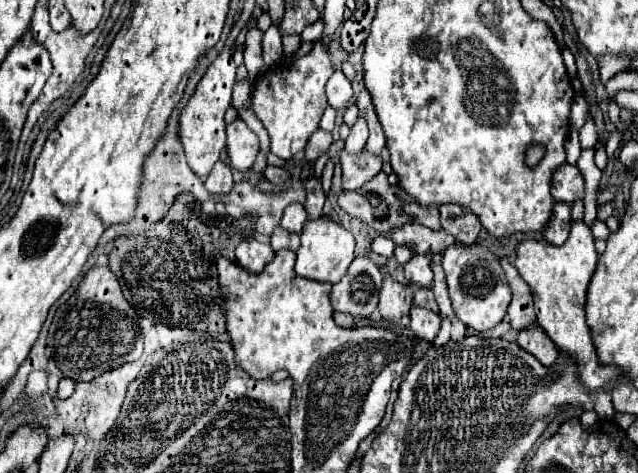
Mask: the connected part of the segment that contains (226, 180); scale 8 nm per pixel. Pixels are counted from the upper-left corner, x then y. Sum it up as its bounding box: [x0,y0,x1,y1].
[204,162,234,194]

